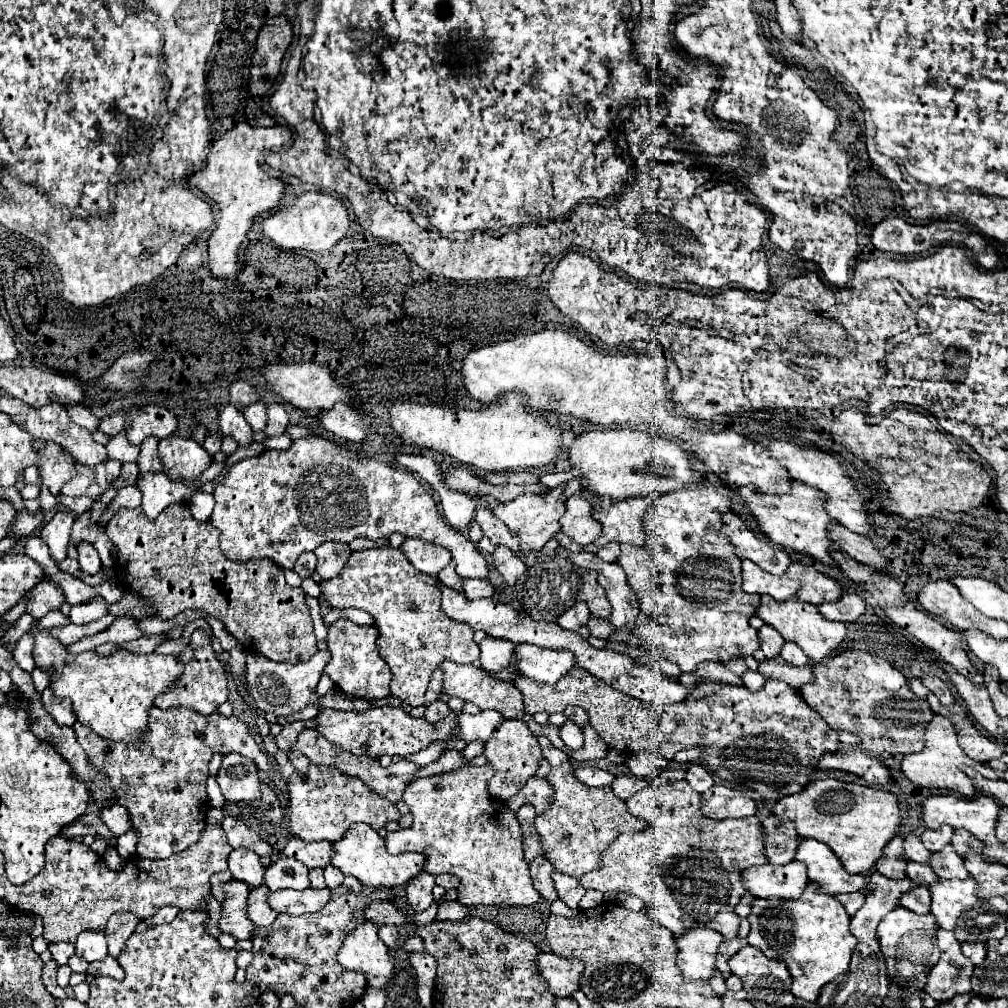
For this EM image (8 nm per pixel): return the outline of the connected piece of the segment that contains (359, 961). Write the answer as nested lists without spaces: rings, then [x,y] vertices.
[[[364,921],[346,935],[338,951],[338,963],[348,971],[364,973],[370,987],[386,987],[394,977],[392,957],[378,937],[374,921]]]

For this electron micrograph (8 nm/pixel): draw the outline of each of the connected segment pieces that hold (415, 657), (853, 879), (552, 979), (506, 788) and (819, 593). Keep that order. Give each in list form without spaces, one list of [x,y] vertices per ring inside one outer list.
[[[380,545],[374,549],[366,549],[366,551],[354,551],[350,559],[346,561],[342,573],[338,573],[334,579],[320,583],[322,595],[326,597],[330,607],[338,607],[338,609],[356,607],[372,615],[374,625],[378,629],[378,641],[376,641],[378,653],[390,665],[390,671],[392,671],[392,683],[390,683],[392,695],[396,695],[398,699],[414,707],[424,703],[424,693],[432,679],[432,671],[440,667],[444,661],[456,661],[460,665],[478,663],[478,645],[472,639],[474,631],[470,629],[470,625],[462,625],[450,619],[442,611],[440,593],[428,591],[428,581],[432,581],[432,577],[418,573],[410,565],[410,561],[402,555],[400,549],[392,545]]]
[[[800,841],[796,859],[808,867],[808,877],[818,883],[820,893],[840,895],[866,889],[866,877],[846,873],[838,857],[834,857],[830,849],[818,841]]]
[[[538,953],[536,969],[548,983],[548,991],[554,997],[572,997],[578,989],[582,963],[558,957],[554,953]]]
[[[504,719],[490,735],[490,739],[484,745],[484,755],[488,759],[488,763],[494,765],[496,775],[490,779],[488,789],[496,799],[510,799],[516,795],[516,791],[526,783],[528,777],[532,777],[542,761],[542,747],[538,745],[536,737],[530,733],[530,729],[526,729],[526,725],[522,721],[514,721],[514,719]]]
[[[792,563],[786,569],[788,577],[794,577],[800,581],[800,591],[796,593],[798,599],[820,605],[820,603],[832,603],[842,595],[842,587],[836,579],[830,579],[822,573],[818,573],[812,565],[802,565],[802,563]]]

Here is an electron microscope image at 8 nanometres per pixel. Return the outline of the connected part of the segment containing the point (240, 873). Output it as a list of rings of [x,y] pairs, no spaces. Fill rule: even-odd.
[[[234,849],[228,859],[228,869],[234,879],[244,881],[250,887],[260,887],[264,883],[264,865],[250,849]]]

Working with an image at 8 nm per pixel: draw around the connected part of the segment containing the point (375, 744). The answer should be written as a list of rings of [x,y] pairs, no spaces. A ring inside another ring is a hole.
[[[376,707],[366,711],[336,711],[336,709],[322,709],[318,713],[318,731],[334,745],[354,753],[354,755],[368,755],[368,757],[406,757],[428,747],[434,741],[446,741],[456,725],[456,715],[450,713],[446,721],[428,723],[424,719],[414,719],[404,713],[400,707]]]

